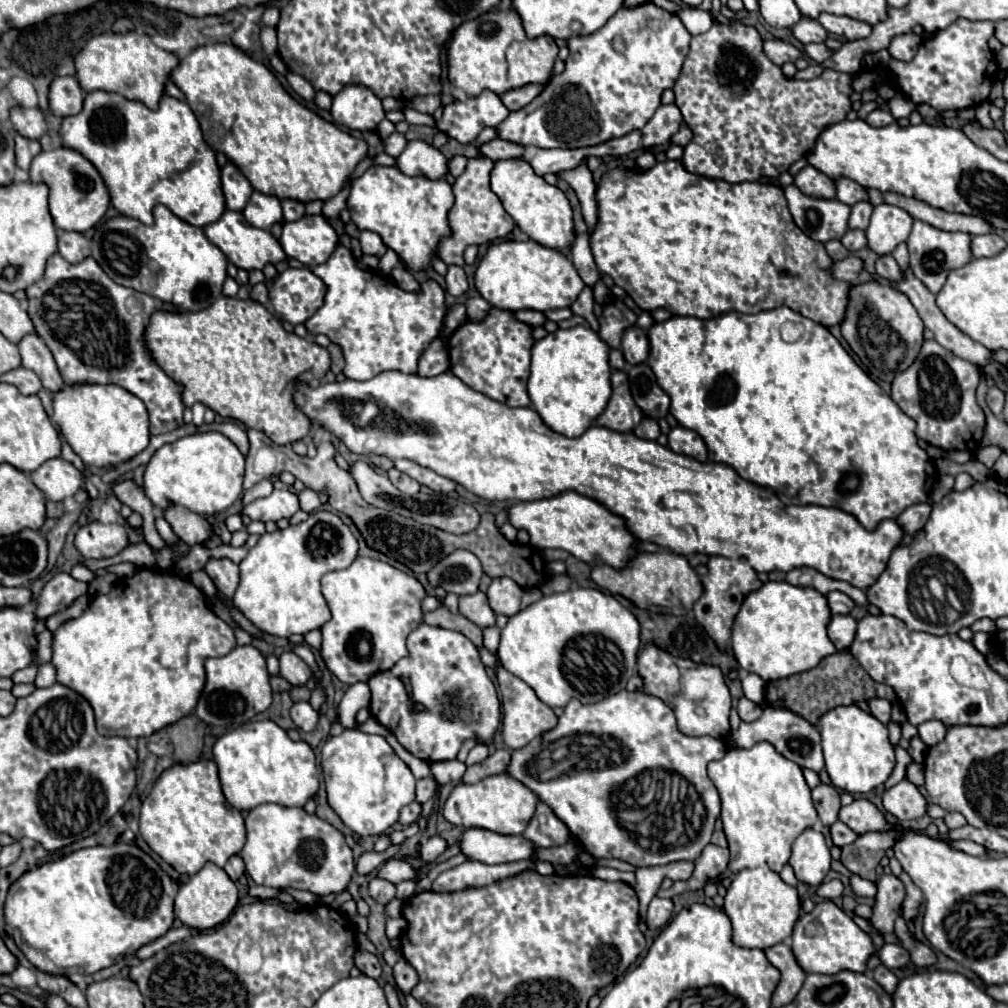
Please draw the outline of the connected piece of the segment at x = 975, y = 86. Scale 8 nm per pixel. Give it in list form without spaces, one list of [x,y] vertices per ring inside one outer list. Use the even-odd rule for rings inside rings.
[[[956,20],[944,30],[928,36],[912,62],[890,60],[888,70],[862,70],[854,78],[854,90],[862,92],[866,88],[876,86],[882,80],[882,74],[892,76],[900,90],[914,104],[932,104],[936,110],[962,110],[970,106],[978,106],[988,100],[990,88],[996,80],[998,64],[994,54],[988,48],[988,40],[994,34],[994,22],[972,22],[972,20]]]

